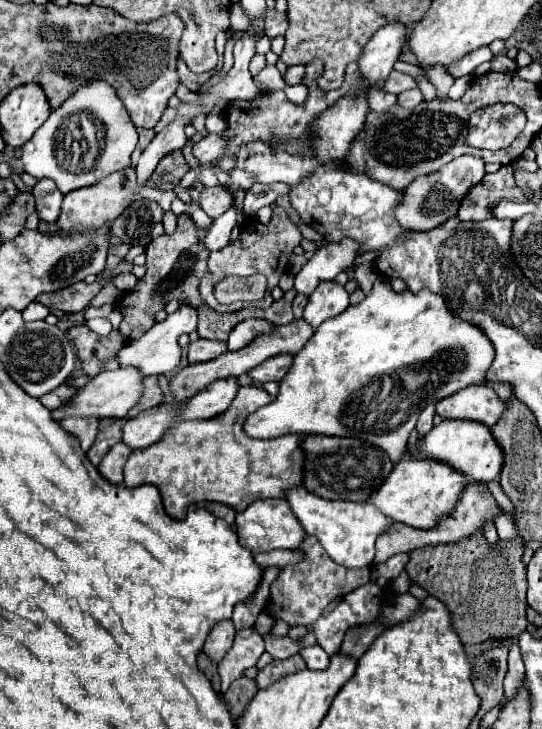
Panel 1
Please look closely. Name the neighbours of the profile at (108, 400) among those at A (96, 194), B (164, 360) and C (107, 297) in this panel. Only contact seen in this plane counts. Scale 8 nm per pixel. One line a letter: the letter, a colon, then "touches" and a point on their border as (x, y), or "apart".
A: apart
B: touches (132, 368)
C: apart

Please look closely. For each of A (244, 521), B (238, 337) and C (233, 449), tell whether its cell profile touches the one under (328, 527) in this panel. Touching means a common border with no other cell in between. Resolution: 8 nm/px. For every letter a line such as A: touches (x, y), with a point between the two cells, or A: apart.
A: touches (295, 516)
B: apart
C: touches (289, 486)

